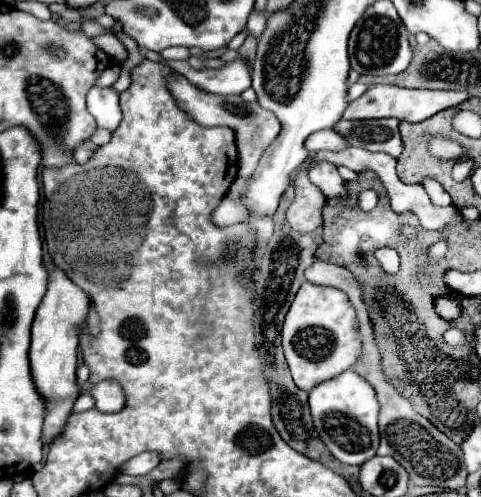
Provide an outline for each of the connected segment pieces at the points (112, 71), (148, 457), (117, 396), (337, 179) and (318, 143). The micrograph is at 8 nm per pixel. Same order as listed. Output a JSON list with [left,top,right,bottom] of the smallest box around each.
[[95,64,121,86],[121,452,161,476],[91,380,125,412],[309,162,347,198],[305,130,349,154]]

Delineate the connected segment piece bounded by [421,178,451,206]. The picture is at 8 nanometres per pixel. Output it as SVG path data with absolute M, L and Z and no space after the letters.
M425 178L421 182L421 186L425 188L425 192L429 194L429 198L431 198L431 202L435 206L449 206L451 204L451 196L447 196L447 192L443 190L443 186L439 182L435 182L433 178Z

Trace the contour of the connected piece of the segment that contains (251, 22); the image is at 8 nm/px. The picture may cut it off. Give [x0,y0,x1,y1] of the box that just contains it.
[246,10,266,38]

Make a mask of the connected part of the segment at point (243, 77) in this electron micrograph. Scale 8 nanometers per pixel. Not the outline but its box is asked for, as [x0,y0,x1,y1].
[145,50,251,94]

